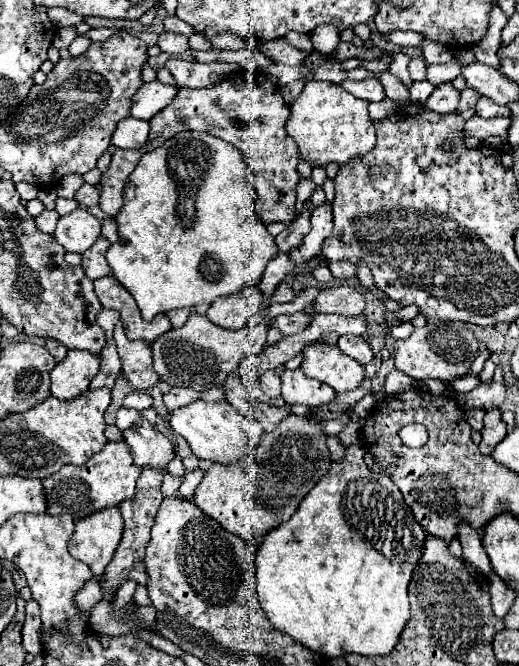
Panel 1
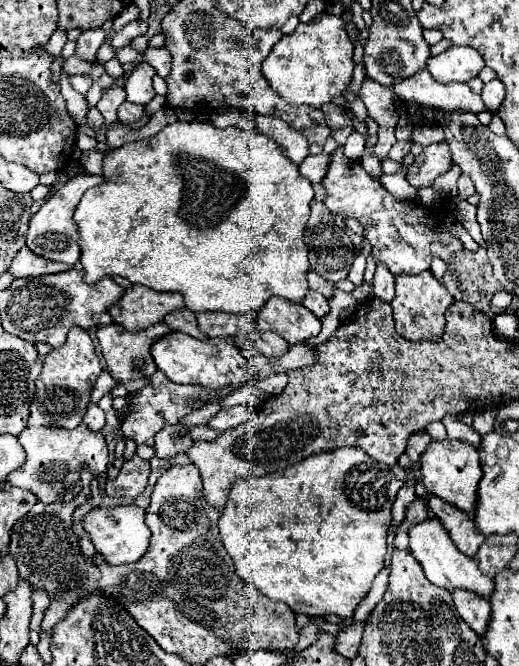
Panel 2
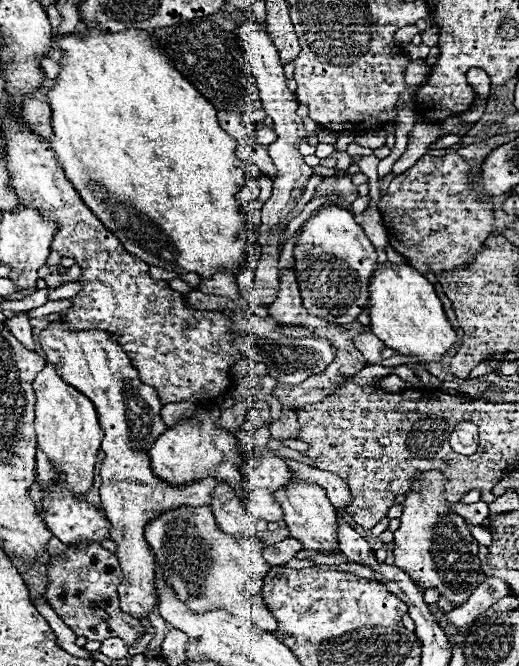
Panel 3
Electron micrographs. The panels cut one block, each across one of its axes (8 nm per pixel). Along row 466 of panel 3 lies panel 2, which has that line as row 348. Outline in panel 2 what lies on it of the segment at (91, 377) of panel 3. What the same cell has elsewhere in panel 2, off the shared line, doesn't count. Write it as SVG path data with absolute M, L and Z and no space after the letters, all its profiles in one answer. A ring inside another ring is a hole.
M164 322L154 324L152 328L146 328L144 332L128 332L126 328L120 328L118 324L108 324L108 326L100 326L96 336L100 342L100 350L102 356L110 368L110 374L120 380L120 382L128 382L128 380L136 380L136 378L148 378L152 376L152 372L156 370L152 364L152 354L150 348L156 340L160 340L162 336L170 334L172 328Z

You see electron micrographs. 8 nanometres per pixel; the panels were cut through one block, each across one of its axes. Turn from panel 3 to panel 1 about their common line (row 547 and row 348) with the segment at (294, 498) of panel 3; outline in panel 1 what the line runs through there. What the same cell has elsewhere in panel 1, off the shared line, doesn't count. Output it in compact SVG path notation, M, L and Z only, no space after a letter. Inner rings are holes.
M310 342L302 350L302 372L308 378L316 378L336 392L354 390L364 380L364 368L358 360L346 356L336 344Z

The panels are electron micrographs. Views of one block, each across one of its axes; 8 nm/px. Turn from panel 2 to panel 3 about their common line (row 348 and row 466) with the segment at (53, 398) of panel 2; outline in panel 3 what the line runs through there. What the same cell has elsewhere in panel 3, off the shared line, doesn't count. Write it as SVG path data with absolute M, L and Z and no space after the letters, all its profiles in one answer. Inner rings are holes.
M46 362L44 370L36 376L32 386L38 396L34 420L38 448L48 456L54 468L64 474L62 488L72 492L74 496L86 496L94 484L94 464L102 442L102 430L96 418L96 410L82 392L62 382L50 362Z

